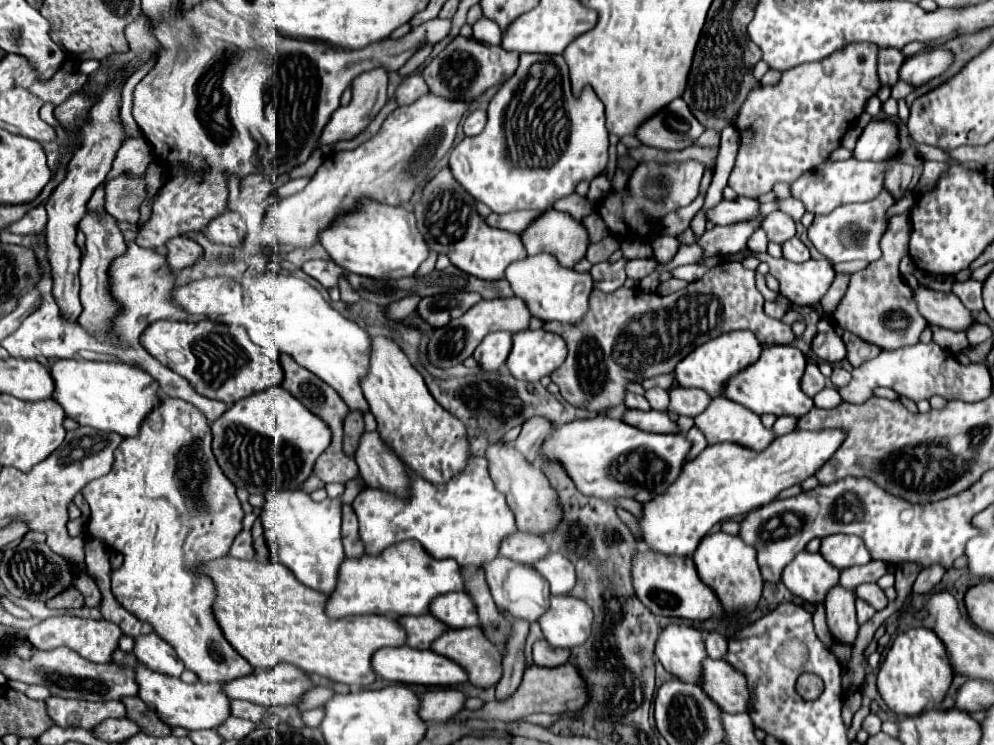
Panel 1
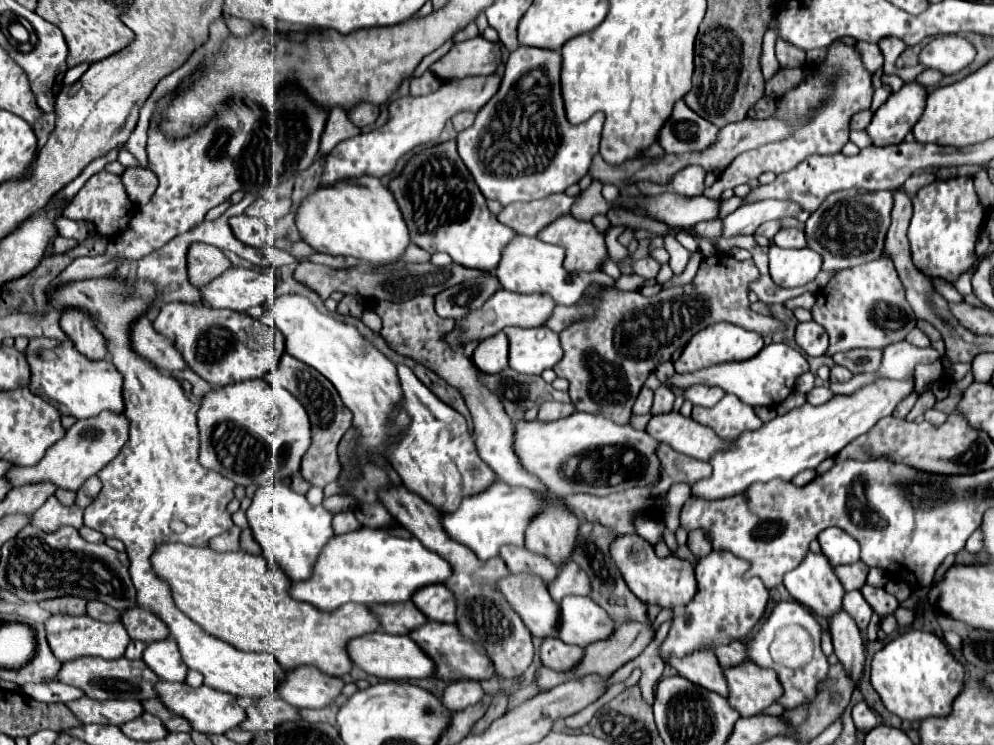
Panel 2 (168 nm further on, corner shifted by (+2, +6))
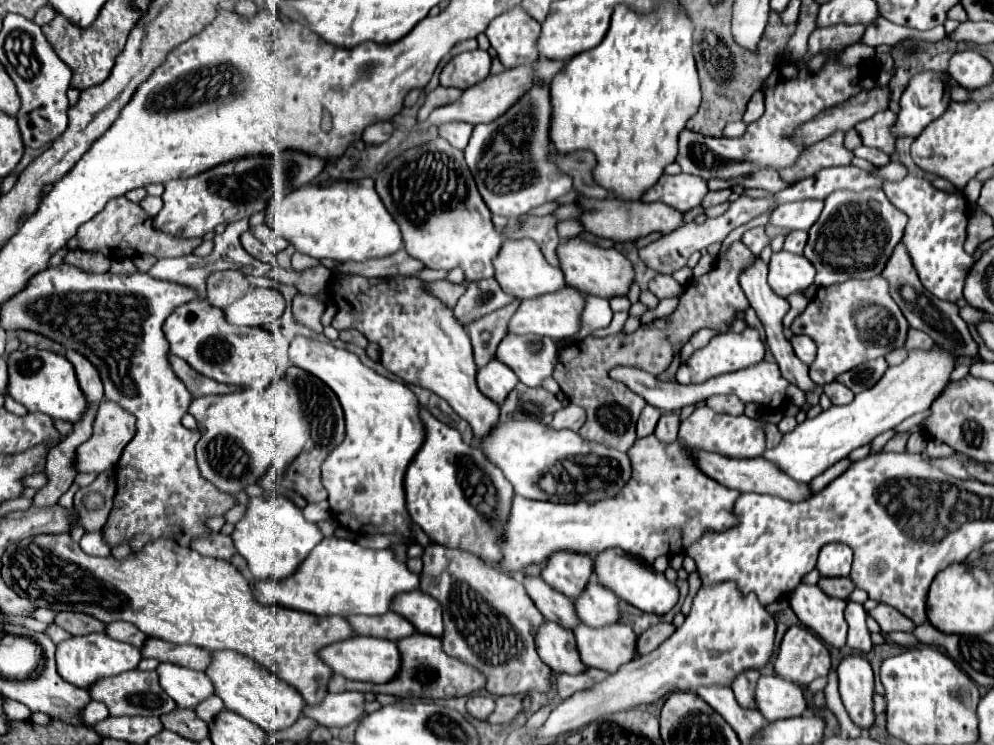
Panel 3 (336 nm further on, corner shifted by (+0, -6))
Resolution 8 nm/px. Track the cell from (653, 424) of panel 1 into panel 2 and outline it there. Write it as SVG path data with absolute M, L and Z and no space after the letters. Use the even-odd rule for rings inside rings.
M676 411L652 415L646 431L656 441L670 445L674 451L702 461L708 461L716 449L724 449L724 445L728 445L728 441L716 437L716 433L706 425L700 425L692 417L684 417Z

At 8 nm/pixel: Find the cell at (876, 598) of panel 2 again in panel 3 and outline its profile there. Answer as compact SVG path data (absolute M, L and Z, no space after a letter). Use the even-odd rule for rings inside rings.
M876 605L870 613L870 617L876 619L876 623L880 625L880 629L884 633L892 633L892 631L906 631L912 633L914 631L914 621L906 619L902 613L898 613L894 607L886 607L886 605Z

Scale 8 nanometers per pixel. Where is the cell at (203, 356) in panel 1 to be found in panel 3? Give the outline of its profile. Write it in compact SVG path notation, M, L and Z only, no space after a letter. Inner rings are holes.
M194 299L178 305L164 321L164 335L170 351L184 359L198 373L228 385L250 387L254 383L270 383L276 375L272 337L262 327L234 327L226 321L224 311L210 305L206 299Z

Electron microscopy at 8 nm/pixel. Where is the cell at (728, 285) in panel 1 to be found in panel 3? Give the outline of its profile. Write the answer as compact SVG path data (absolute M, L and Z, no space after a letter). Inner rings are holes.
M736 241L726 249L726 253L718 255L718 261L712 271L708 271L702 277L694 277L690 281L684 295L680 297L676 311L668 319L656 319L650 325L638 327L638 331L632 335L616 333L604 339L586 337L582 341L568 345L566 349L560 349L558 363L554 369L554 379L558 381L560 389L564 391L570 403L582 405L586 409L588 419L578 431L584 439L618 449L622 453L626 453L634 445L636 421L640 411L646 407L646 401L642 401L636 393L630 393L630 389L626 389L624 385L610 381L608 371L616 365L630 365L630 367L640 367L640 369L646 369L648 373L660 375L670 365L674 353L698 329L710 327L720 333L728 331L736 313L748 307L746 295L742 293L742 287L738 283L738 273L742 273L742 269L750 265L750 261L754 261L754 255L750 253L750 249L746 249L742 241Z

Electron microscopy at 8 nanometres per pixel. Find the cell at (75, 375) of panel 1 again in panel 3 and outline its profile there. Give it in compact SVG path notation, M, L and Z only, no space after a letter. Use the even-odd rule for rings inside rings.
M28 347L26 351L16 349L10 355L6 355L6 363L8 363L6 395L22 403L28 411L38 411L50 415L52 419L64 419L64 421L78 421L78 417L82 417L86 409L86 399L78 389L74 367L66 357Z

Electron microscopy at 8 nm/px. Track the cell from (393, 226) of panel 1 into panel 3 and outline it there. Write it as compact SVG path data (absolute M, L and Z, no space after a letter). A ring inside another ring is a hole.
M366 177L366 179L356 179L356 181L334 181L334 183L330 183L330 185L324 185L324 187L320 187L320 185L306 185L306 187L294 189L294 191L288 193L288 195L272 197L270 203L268 203L268 207L266 207L266 223L268 223L270 229L274 229L276 233L280 233L290 245L294 245L296 251L300 251L300 253L304 253L304 255L310 255L310 257L314 257L314 259L334 259L334 261L340 261L340 263L344 263L344 261L364 261L364 259L370 259L370 257L386 257L386 255L394 253L394 251L398 251L398 249L402 247L400 229L398 229L396 221L390 217L390 213L386 211L386 207L382 205L382 201L380 201L380 197L378 197L378 193L376 193L376 189L374 189L374 179L370 179L370 177Z

